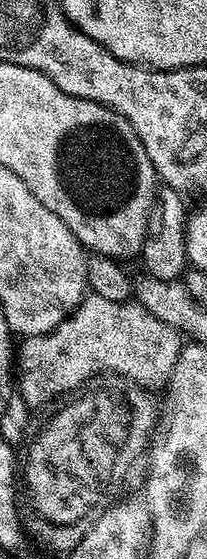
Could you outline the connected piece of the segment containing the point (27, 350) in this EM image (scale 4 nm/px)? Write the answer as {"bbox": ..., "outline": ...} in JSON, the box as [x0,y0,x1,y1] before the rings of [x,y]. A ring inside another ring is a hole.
{"bbox":[17,293,185,408],"outline":[[[88,293],[77,309],[64,322],[57,324],[55,330],[23,338],[20,343],[17,346],[17,394],[25,400],[27,406],[38,408],[49,405],[54,398],[62,399],[78,391],[91,379],[104,374],[117,374],[144,388],[166,387],[171,381],[171,373],[179,354],[183,351],[185,338],[180,331],[157,320],[157,316],[140,306],[138,301],[105,300],[102,296]]]}

